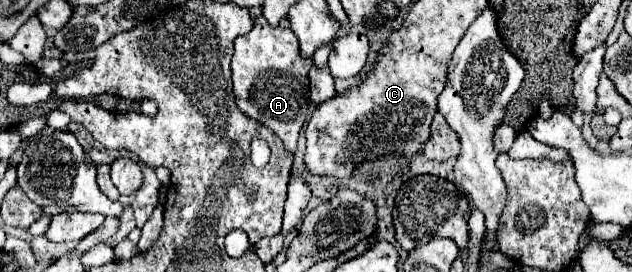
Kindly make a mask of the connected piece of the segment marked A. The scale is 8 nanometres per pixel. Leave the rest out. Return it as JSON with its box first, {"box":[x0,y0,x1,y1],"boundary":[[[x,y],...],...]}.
{"box":[231,16,313,154],"boundary":[[[259,16],[251,32],[235,38],[231,70],[237,106],[249,118],[255,118],[263,126],[271,128],[291,154],[297,152],[299,130],[307,118],[307,74],[311,66],[313,62],[299,58],[299,42],[287,18],[283,18],[277,26],[271,26],[263,16]]]}

